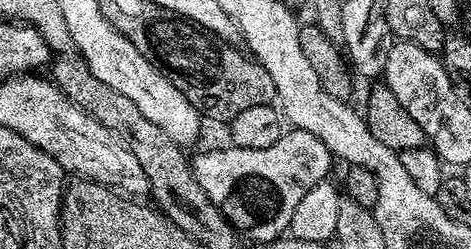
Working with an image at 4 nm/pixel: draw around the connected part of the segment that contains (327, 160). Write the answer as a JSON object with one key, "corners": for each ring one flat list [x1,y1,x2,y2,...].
{"corners":[[291,128,281,132,278,141,266,149,242,149,240,146,225,145,220,149,208,149,192,157,190,166,194,172,198,185,202,187,211,200,215,203,228,194,228,187,233,186,232,179,236,179,236,171,248,171,248,167,300,167,304,171,304,191,308,193,314,185,325,182,330,171,334,156,329,148,318,137,306,130]]}

